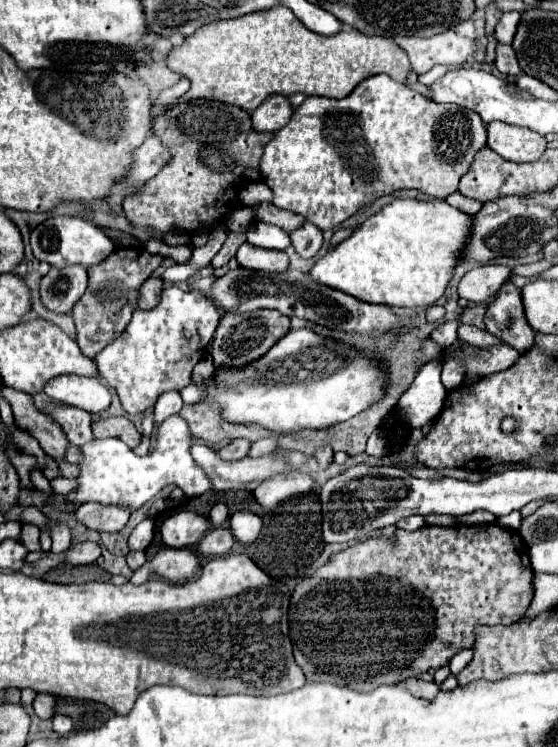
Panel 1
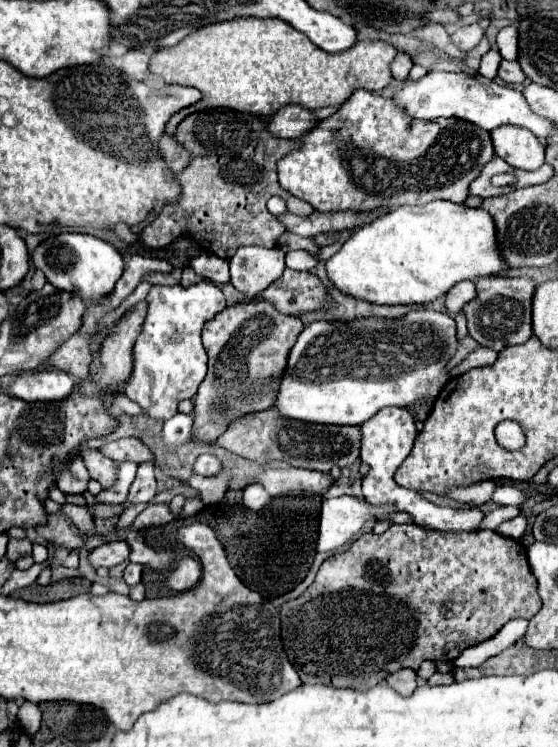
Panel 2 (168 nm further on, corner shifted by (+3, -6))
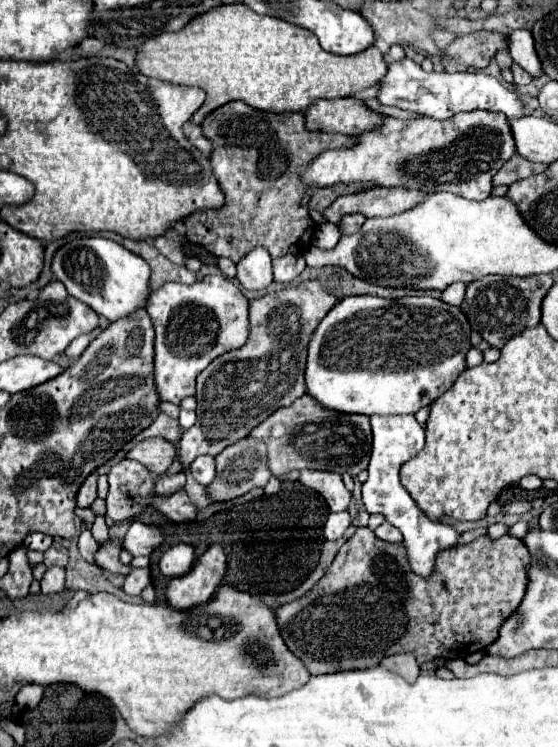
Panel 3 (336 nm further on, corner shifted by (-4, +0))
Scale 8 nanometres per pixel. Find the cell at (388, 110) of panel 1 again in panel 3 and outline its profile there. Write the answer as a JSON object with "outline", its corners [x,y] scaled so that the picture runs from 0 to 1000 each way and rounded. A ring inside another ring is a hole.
{"outline":[[[833,150],[801,161],[690,158],[679,174],[643,182],[643,193],[618,201],[582,201],[543,230],[543,241],[568,249],[672,244],[676,249],[751,252],[758,257],[812,257],[841,268],[869,268],[884,254],[884,236],[923,206],[919,177],[898,150]]]}

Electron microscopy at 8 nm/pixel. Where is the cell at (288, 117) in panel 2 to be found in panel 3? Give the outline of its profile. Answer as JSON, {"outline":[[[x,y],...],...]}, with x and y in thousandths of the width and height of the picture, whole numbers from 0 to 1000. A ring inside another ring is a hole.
{"outline":[[[636,131],[572,134],[561,145],[547,147],[543,153],[554,174],[608,177],[625,182],[676,174],[690,161],[690,153],[665,147],[658,139]]]}

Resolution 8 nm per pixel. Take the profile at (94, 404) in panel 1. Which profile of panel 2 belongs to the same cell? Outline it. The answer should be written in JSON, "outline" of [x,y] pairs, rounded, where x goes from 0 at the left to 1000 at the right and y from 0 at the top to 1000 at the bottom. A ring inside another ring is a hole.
{"outline":[[[111,495],[39,501],[18,517],[18,525],[47,538],[108,538],[118,535],[129,522],[129,506]]]}

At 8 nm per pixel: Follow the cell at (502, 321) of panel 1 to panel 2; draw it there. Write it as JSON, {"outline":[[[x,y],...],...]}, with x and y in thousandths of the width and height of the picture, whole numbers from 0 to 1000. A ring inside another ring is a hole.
{"outline":[[[871,369],[853,375],[857,396],[832,410],[839,428],[839,447],[860,461],[889,471],[900,471],[907,463],[939,461],[953,450],[953,394],[957,378],[946,372],[889,372]]]}

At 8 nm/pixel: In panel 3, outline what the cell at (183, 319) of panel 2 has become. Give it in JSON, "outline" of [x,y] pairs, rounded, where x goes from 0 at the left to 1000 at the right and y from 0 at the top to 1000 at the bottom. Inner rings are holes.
{"outline":[[[367,369],[353,380],[292,380],[281,391],[274,388],[263,402],[263,418],[278,426],[278,514],[289,535],[324,541],[332,530],[349,527],[349,506],[367,495],[389,477],[425,469],[443,458],[446,450],[446,402],[432,388],[403,369]]]}

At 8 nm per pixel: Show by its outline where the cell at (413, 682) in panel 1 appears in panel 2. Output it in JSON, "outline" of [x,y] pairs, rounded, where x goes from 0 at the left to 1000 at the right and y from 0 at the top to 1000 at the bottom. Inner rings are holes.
{"outline":[[[713,897],[710,902],[699,902],[692,908],[695,918],[703,918],[713,929],[720,932],[735,932],[746,921],[749,921],[749,913],[746,913],[746,900],[742,897]]]}

